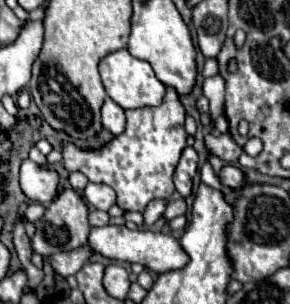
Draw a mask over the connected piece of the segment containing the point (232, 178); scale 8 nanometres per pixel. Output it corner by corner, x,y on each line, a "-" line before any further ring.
224,166
222,172
218,172
218,176
222,178
222,182
230,188
240,188
246,180
244,180
244,174
240,172
240,168
234,168
234,166

